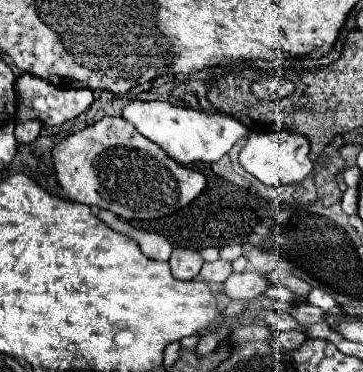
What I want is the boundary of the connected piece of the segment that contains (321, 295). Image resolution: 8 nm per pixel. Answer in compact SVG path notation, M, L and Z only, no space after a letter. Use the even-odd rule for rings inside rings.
M312 289L312 293L308 295L308 301L314 303L314 305L318 305L318 307L324 309L324 311L330 311L330 309L338 307L336 299L330 297L330 295L328 295L326 291L322 291L322 289Z

